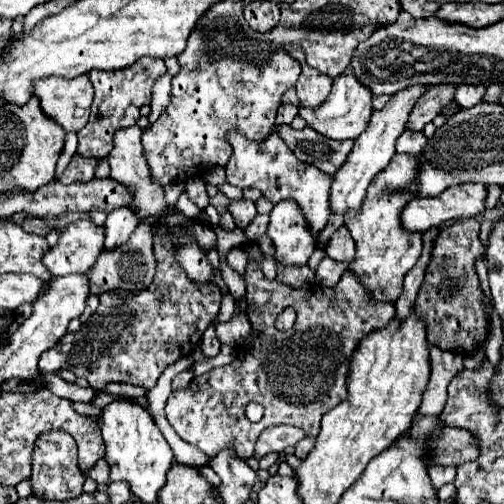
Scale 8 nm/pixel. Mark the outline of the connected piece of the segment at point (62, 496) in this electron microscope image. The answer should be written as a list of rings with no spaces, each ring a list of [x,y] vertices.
[[[49,430],[35,440],[35,456],[31,458],[31,488],[43,500],[71,500],[83,494],[85,474],[77,466],[77,444],[71,434],[63,430]]]

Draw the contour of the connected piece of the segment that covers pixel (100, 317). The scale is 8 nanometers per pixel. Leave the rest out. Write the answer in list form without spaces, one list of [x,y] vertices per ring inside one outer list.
[[[155,238],[155,258],[157,258],[157,274],[153,284],[137,294],[123,294],[119,290],[101,294],[101,304],[97,312],[83,324],[77,332],[65,334],[57,346],[43,352],[39,358],[39,372],[53,374],[61,370],[71,370],[75,376],[81,376],[89,382],[89,386],[101,392],[111,382],[125,382],[133,386],[153,388],[161,372],[177,362],[183,356],[189,356],[193,348],[199,344],[203,332],[211,324],[211,320],[219,314],[221,308],[221,292],[217,284],[195,284],[185,274],[183,268],[175,262],[175,248],[167,238]]]

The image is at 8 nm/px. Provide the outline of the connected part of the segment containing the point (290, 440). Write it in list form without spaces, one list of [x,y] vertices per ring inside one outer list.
[[[273,426],[267,428],[257,444],[255,444],[255,458],[261,458],[269,452],[283,452],[287,446],[295,446],[299,440],[303,440],[305,434],[303,430],[295,426]]]

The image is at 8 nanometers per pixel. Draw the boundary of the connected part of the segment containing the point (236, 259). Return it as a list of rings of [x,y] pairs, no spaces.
[[[235,246],[235,248],[231,248],[231,252],[227,254],[227,262],[229,262],[229,266],[231,266],[233,270],[237,270],[239,274],[243,274],[243,270],[245,270],[245,266],[247,266],[247,262],[249,262],[249,256],[247,256],[247,252],[245,252],[241,246]]]

